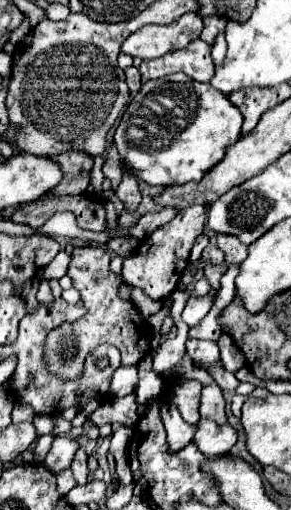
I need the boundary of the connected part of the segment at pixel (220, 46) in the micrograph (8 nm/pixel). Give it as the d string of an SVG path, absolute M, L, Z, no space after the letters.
M220 32L212 44L212 58L216 64L222 64L224 60L224 54L226 54L226 40L224 40L224 32Z

